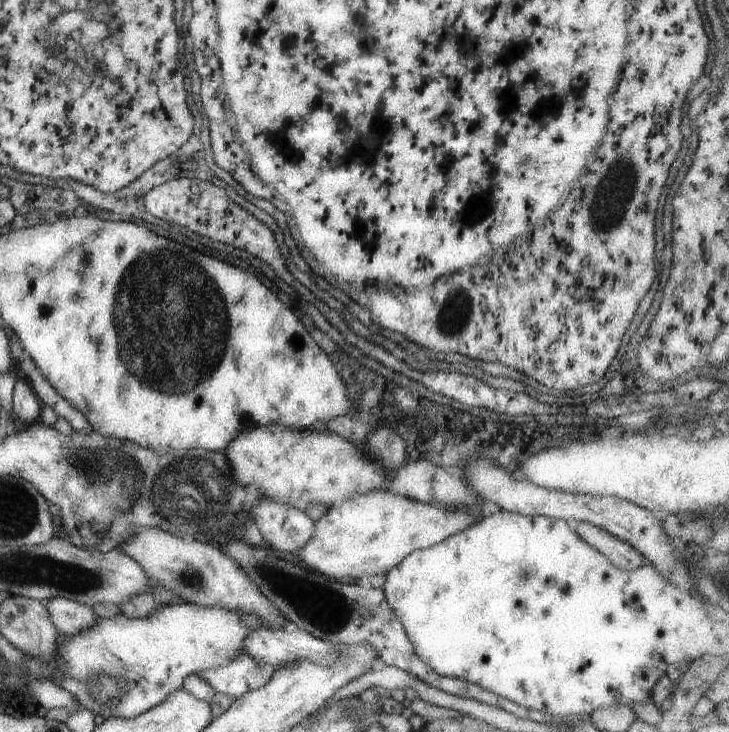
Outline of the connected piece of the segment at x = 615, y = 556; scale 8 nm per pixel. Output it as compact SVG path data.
M578 521L575 534L609 560L615 568L628 571L641 565L641 556L630 544L585 521Z

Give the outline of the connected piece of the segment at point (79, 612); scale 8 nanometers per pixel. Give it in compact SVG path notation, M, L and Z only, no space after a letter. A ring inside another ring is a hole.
M53 597L42 603L59 635L75 634L75 631L91 626L97 618L90 606L67 600L64 597Z

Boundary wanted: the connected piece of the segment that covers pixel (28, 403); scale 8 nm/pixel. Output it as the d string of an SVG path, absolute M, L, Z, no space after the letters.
M16 380L12 392L12 416L16 426L27 426L39 419L41 402L32 386L25 380Z

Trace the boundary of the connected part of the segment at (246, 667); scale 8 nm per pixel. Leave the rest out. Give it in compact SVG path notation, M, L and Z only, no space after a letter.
M243 652L231 663L197 674L215 692L237 698L246 691L256 690L267 684L275 669L269 665L258 665Z

